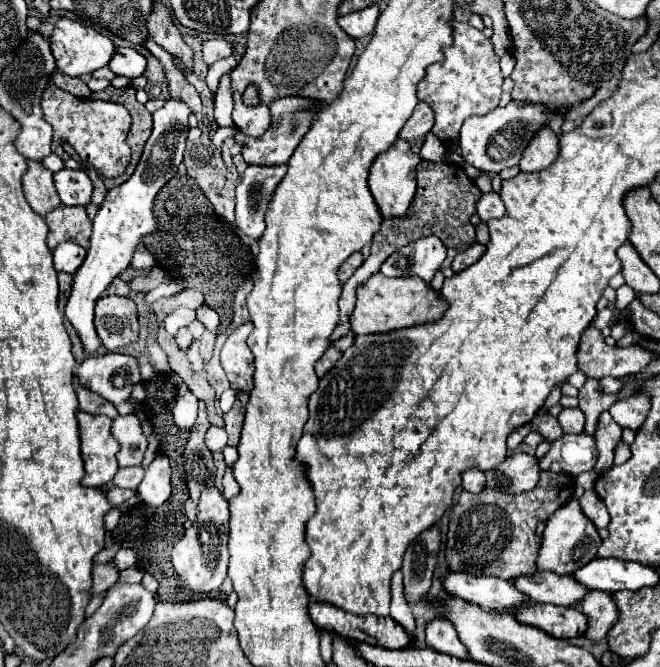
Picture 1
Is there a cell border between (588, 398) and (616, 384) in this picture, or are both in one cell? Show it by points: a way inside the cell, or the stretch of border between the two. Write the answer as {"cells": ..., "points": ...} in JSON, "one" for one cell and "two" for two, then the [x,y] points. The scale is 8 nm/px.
{"cells":"two","points":[[599,380],[601,391],[603,393],[606,393],[607,395],[618,395],[622,391]]}

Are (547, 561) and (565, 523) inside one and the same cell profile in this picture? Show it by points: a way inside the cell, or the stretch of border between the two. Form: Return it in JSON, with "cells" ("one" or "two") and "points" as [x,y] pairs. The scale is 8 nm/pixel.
{"cells":"one","points":[[551,541]]}

